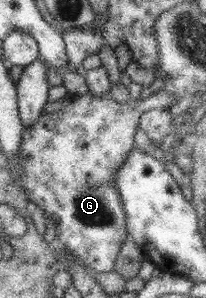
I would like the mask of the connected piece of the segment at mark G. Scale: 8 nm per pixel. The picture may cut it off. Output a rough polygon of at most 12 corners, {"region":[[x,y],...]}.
{"region":[[66,94],[24,126],[23,191],[98,273],[126,242],[137,103]]}

